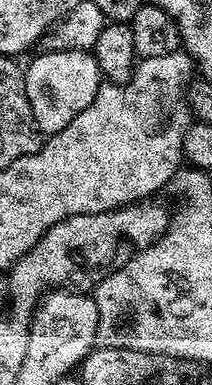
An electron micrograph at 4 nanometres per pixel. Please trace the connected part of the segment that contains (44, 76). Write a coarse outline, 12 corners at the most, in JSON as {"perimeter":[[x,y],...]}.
{"perimeter":[[41,51],[24,68],[46,136],[101,88],[92,51]]}

